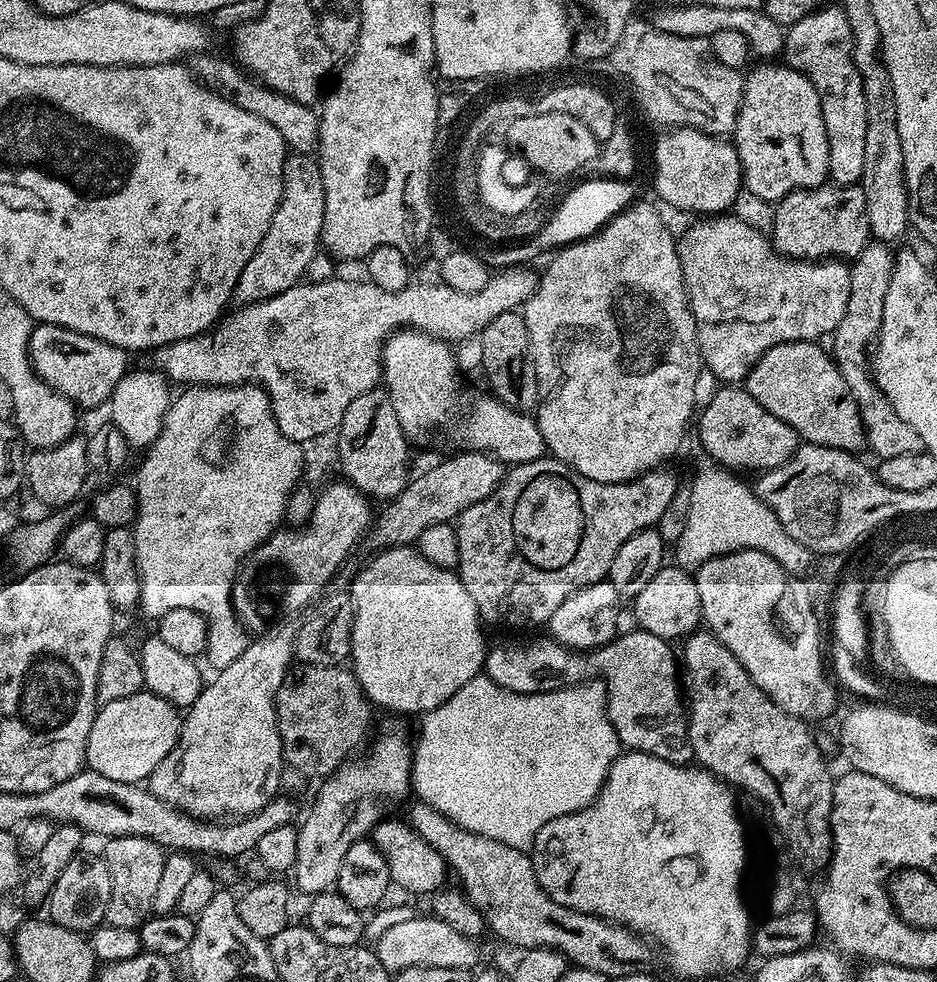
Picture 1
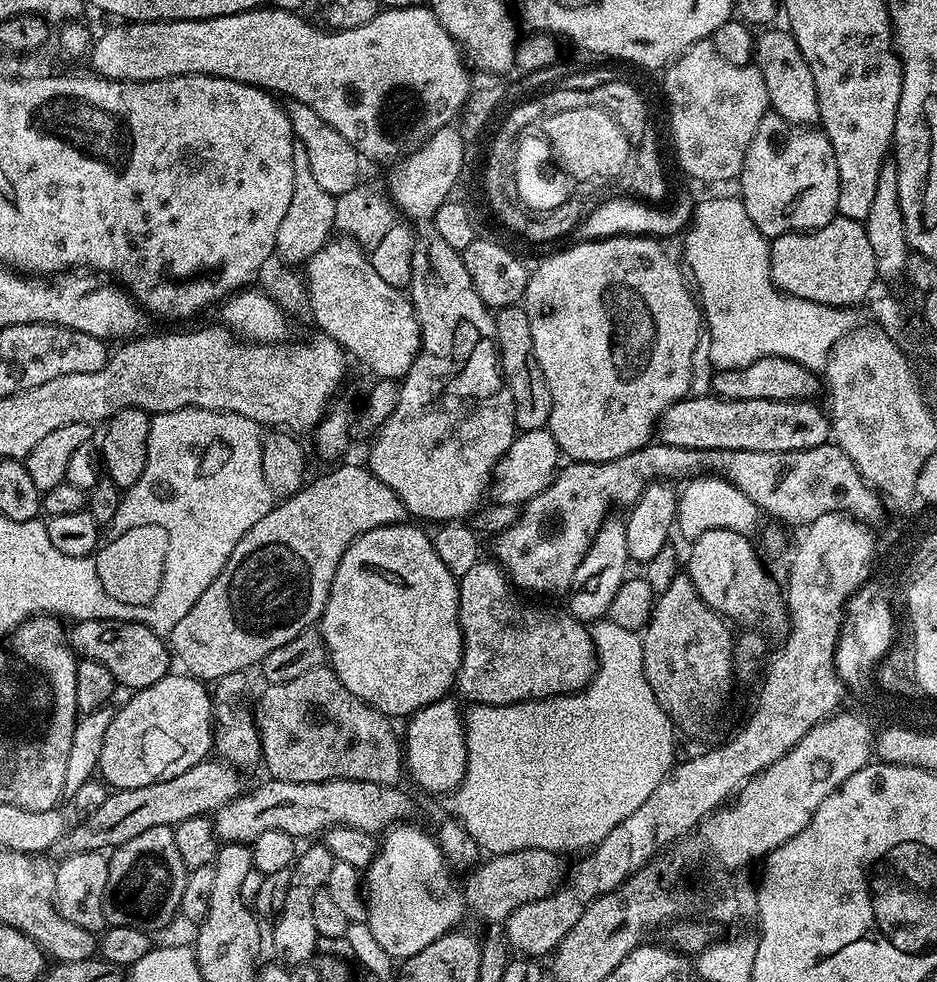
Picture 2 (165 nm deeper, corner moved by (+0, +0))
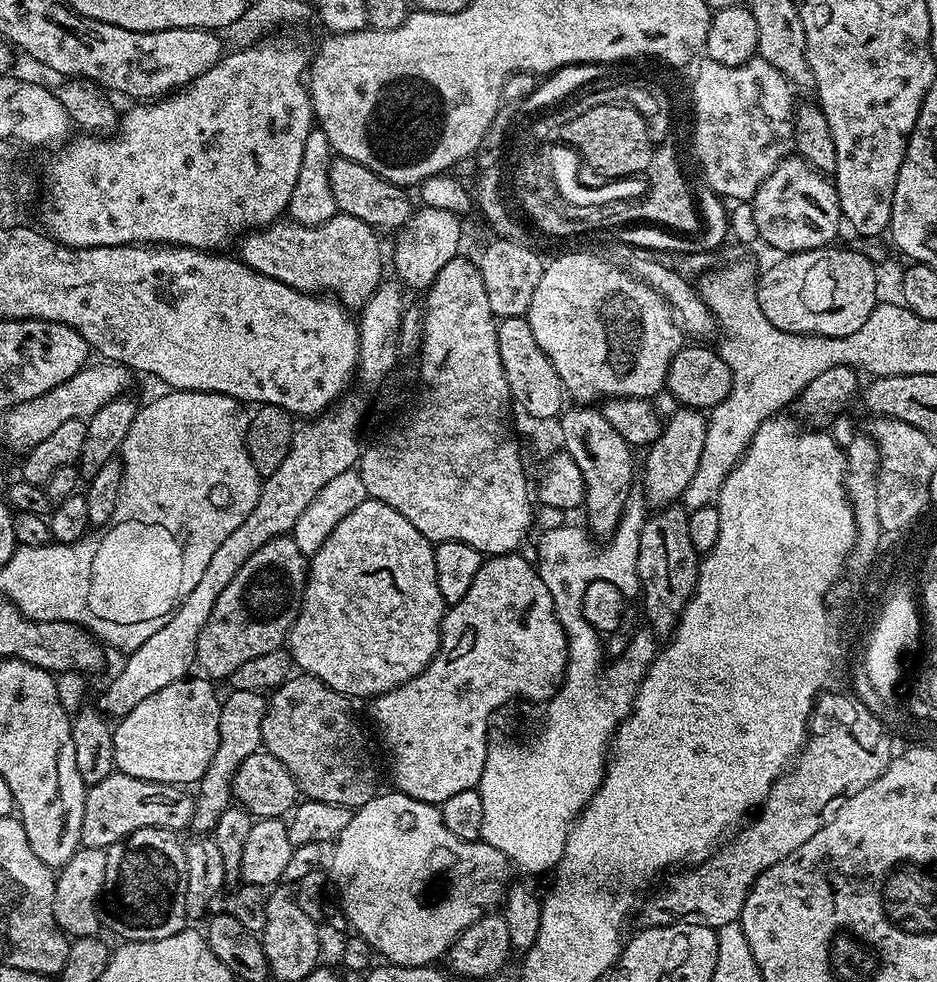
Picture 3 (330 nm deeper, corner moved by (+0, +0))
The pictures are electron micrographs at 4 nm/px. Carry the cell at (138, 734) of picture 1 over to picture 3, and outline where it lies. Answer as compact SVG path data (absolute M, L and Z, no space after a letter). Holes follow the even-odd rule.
M192 674L178 682L170 682L170 686L158 690L158 694L150 694L150 698L138 702L130 714L119 717L112 730L116 768L130 778L195 785L202 774L206 774L214 750L218 750L218 718L222 700L219 695L216 697L212 687L211 679Z

